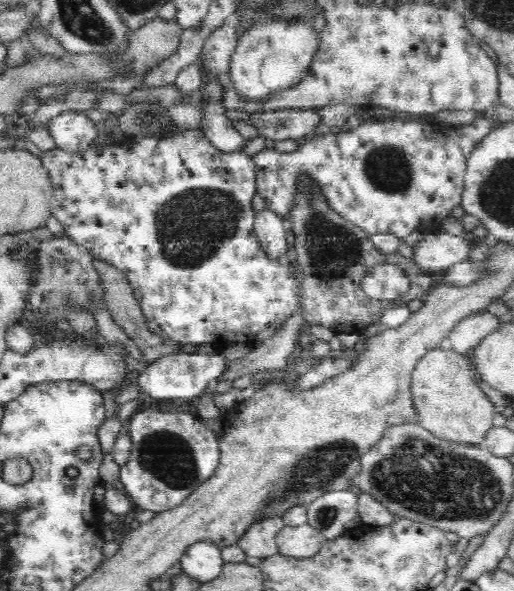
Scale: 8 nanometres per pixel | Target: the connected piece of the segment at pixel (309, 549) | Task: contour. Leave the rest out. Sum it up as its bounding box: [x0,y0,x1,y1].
[276,523,328,558]

